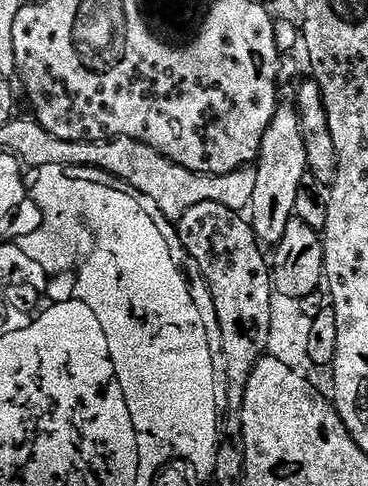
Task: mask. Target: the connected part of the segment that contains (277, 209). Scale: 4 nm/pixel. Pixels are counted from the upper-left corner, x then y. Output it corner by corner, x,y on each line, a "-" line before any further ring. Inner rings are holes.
278,108
261,138
261,151
255,163
255,192
251,203
251,225
262,247
276,247
285,235
287,224
294,217
296,194
303,189
301,177
306,177
304,144
300,136
299,120
293,108

